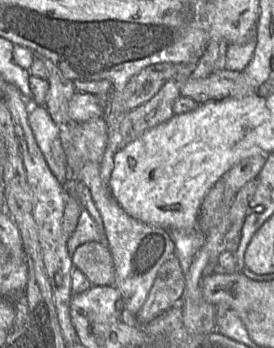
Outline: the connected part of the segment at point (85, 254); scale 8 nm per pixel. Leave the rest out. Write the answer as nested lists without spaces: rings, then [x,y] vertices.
[[[97,241],[81,244],[72,256],[73,267],[81,270],[91,284],[114,285],[115,265],[107,245]]]

